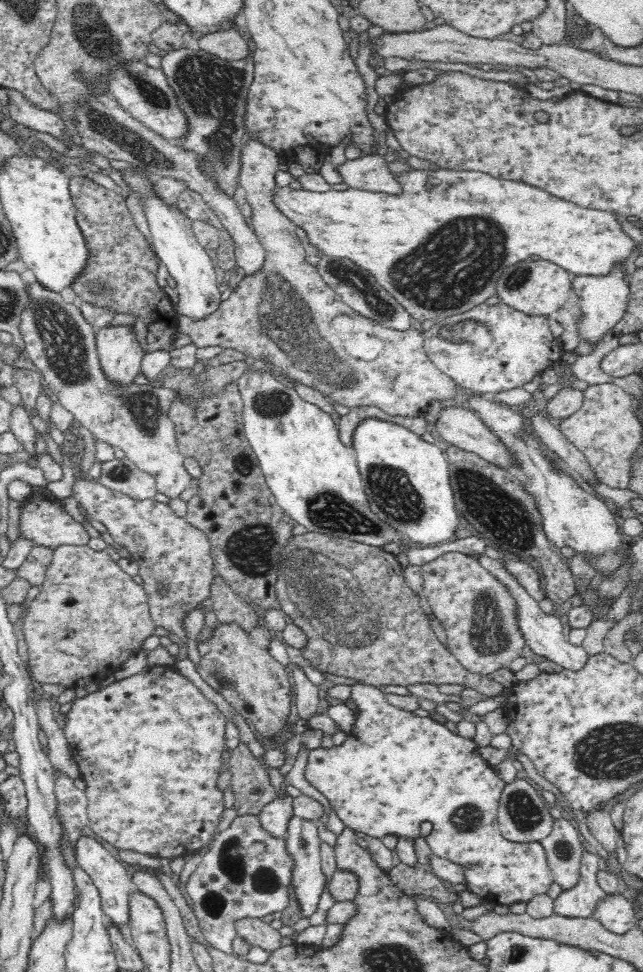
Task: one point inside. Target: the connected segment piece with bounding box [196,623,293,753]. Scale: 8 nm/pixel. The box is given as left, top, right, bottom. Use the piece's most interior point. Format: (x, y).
(247, 676)

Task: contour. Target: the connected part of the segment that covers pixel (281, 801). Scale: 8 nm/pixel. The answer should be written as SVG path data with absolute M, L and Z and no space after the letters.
M288 792L277 795L268 804L262 807L258 816L262 821L263 827L277 837L286 836L288 824L294 818L293 803L295 797L290 796Z

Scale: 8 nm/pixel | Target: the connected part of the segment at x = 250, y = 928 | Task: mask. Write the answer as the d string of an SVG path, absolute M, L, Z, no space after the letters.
M259 918L239 920L236 923L236 932L244 938L251 946L256 946L267 950L269 953L276 952L284 948L282 944L282 934L278 929L273 928L270 923L266 923Z

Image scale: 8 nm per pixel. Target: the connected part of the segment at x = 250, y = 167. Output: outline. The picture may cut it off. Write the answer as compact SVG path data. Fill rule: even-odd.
M248 140L241 150L240 161L238 186L244 188L245 198L254 208L249 221L264 247L264 264L256 272L245 274L244 278L238 282L236 289L229 292L227 300L224 300L220 308L208 319L197 323L187 316L178 314L175 318L175 332L188 336L197 348L220 345L224 349L233 348L243 352L246 356L255 358L257 365L263 366L284 381L291 384L299 382L304 386L317 389L334 402L347 405L348 408L376 407L386 415L412 419L428 412L428 408L434 402L442 404L442 402L450 402L462 397L459 384L451 376L436 368L430 360L424 349L424 332L418 326L400 332L384 328L378 324L378 321L360 316L341 301L339 294L320 276L316 266L312 266L306 260L306 244L302 244L302 240L298 237L296 226L271 201L271 190L277 186L274 178L279 168L279 158L276 157L276 153L263 144ZM364 334L376 336L382 342L382 350L384 350L384 342L388 342L386 350L388 350L388 362L392 362L392 366L384 366L386 360L360 360L348 354L345 336L364 336ZM346 360L350 360L356 366L358 366L356 360L360 360L362 368L368 368L368 364L372 364L368 376L364 376L364 372L360 370L356 380L354 368Z

